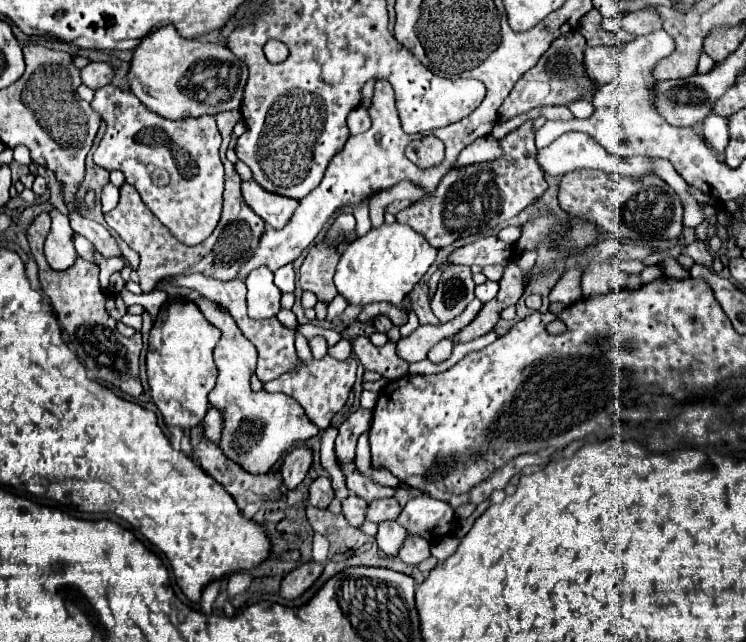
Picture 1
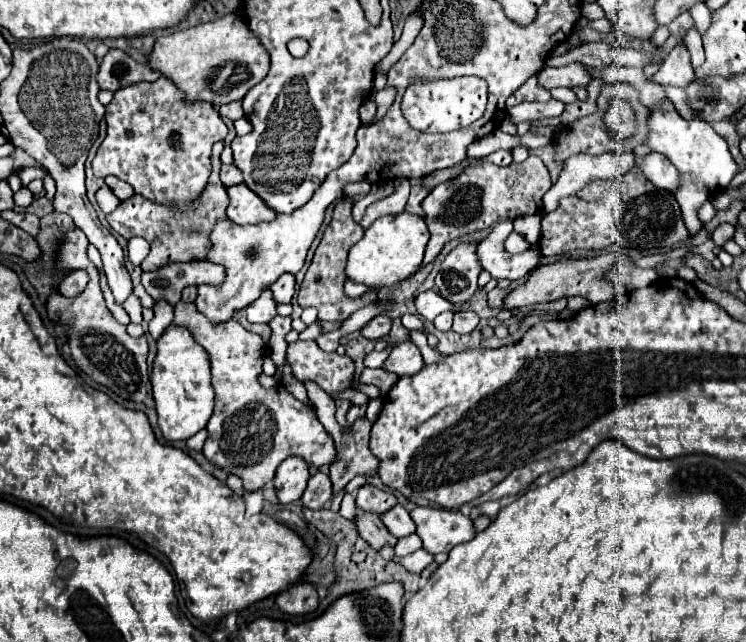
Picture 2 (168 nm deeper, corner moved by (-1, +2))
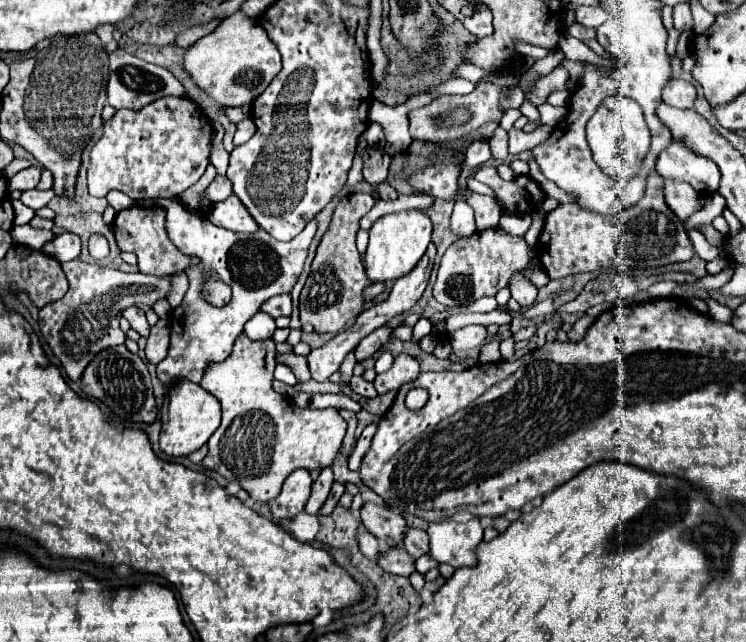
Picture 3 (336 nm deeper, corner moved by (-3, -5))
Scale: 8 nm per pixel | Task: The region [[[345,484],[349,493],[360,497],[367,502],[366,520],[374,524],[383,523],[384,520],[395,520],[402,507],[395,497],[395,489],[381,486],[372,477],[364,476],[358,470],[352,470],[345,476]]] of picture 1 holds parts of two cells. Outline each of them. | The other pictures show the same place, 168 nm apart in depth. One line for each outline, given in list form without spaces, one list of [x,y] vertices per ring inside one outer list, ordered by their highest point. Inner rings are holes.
[[[352,470],[346,474],[345,484],[349,493],[360,497],[361,500],[366,500],[367,503],[371,503],[371,500],[386,499],[395,495],[395,489],[381,486],[372,477],[364,476],[358,470]]]
[[[395,497],[375,499],[371,500],[371,503],[367,503],[365,519],[374,522],[374,524],[383,523],[384,520],[397,519],[401,510],[402,507],[398,504]]]

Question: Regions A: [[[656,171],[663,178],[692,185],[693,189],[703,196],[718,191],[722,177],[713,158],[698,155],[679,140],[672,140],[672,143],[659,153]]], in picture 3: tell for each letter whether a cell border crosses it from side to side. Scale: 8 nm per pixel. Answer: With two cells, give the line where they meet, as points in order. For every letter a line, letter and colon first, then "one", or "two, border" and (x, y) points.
A: one

